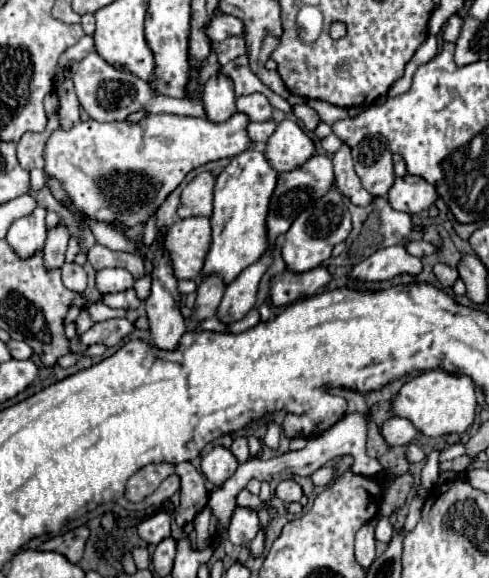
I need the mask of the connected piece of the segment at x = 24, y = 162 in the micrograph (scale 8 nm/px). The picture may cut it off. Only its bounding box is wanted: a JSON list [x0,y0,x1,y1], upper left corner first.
[17,115,59,169]

